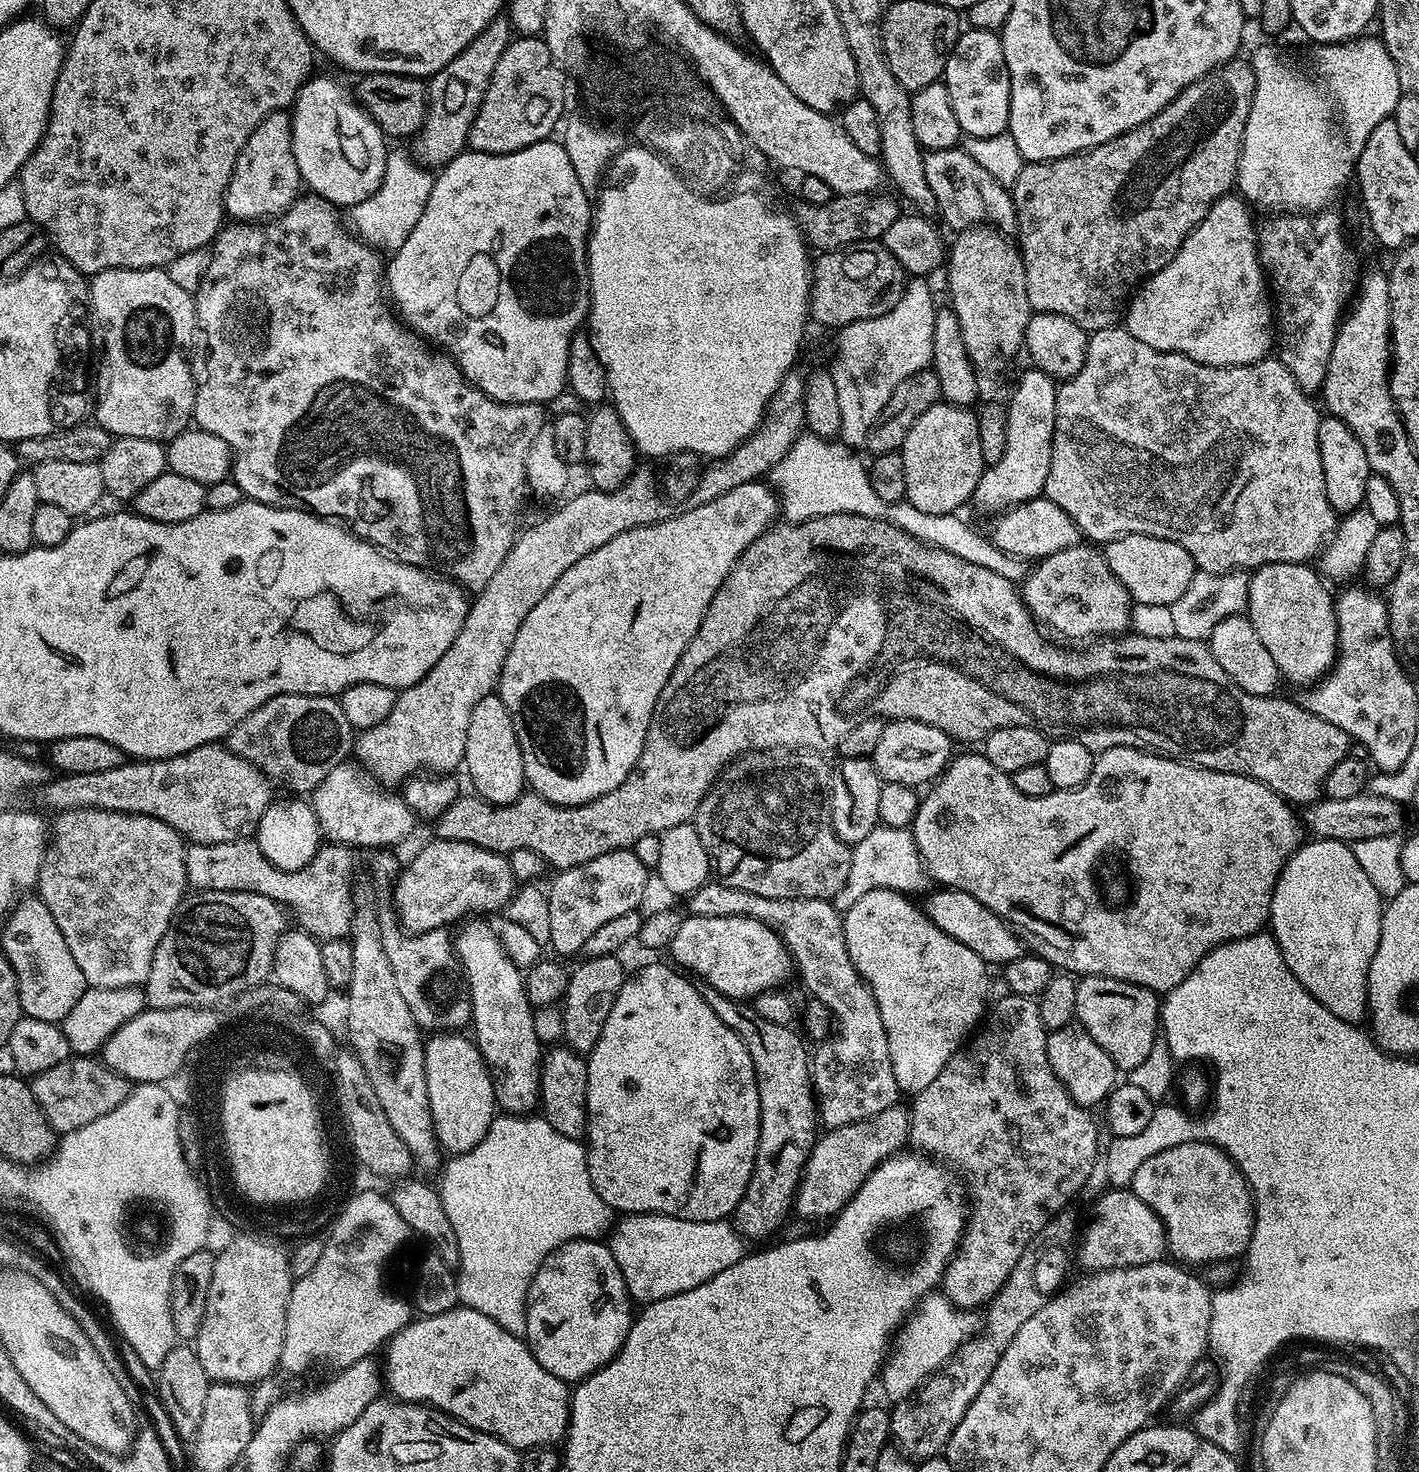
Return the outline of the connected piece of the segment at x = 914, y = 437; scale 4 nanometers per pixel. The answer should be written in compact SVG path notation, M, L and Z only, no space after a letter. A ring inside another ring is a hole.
M941 402L930 406L926 414L918 417L918 422L910 426L906 442L899 450L902 466L906 466L906 500L922 514L956 514L960 507L971 501L978 486L978 478L985 470L982 458L982 445L978 442L978 418L971 407Z

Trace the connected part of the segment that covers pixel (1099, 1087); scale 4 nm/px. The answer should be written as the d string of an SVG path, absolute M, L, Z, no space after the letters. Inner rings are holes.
M1078 1022L1048 1032L1048 1061L1070 1098L1085 1106L1103 1105L1118 1080L1118 1069L1110 1054L1106 1054L1106 1050L1102 1050Z

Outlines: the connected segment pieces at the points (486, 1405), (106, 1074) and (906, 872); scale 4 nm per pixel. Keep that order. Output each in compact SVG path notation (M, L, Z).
M457 1306L449 1310L446 1314L413 1319L412 1323L405 1326L401 1332L395 1332L391 1340L388 1341L383 1356L382 1380L386 1385L387 1391L389 1388L393 1392L389 1393L397 1401L406 1404L426 1404L429 1408L436 1408L439 1412L445 1412L448 1416L453 1416L455 1420L461 1420L462 1423L469 1424L472 1428L476 1428L480 1432L496 1436L502 1442L506 1442L510 1447L517 1450L556 1446L567 1437L568 1409L570 1407L569 1385L563 1380L554 1378L554 1374L550 1374L550 1370L546 1370L546 1366L542 1366L542 1362L538 1362L538 1358L534 1358L534 1354L521 1337L502 1330L502 1326L498 1326L498 1322L493 1322L491 1318L486 1318L486 1314L478 1314L478 1310Z
M73 1054L58 1062L58 1066L50 1066L50 1070L42 1070L31 1077L30 1087L49 1126L63 1134L94 1122L94 1118L102 1118L102 1114L110 1114L114 1106L128 1097L130 1081L111 1072L99 1059Z
M879 824L862 842L853 845L849 877L845 886L842 886L842 890L831 901L836 912L843 914L848 912L854 903L862 898L862 895L874 889L894 889L896 892L914 896L917 895L916 892L925 893L931 882L931 877L917 852L911 829Z

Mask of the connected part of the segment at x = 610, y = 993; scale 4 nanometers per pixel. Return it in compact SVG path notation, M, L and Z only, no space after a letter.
M619 955L599 956L598 958L581 959L581 964L576 969L571 969L568 977L568 989L564 991L562 1009L564 1014L564 1036L563 1043L573 1048L575 1052L587 1054L592 1051L602 1034L602 1026L606 1017L610 1014L610 1006L614 1006L614 998L618 998L618 990L622 990L626 979L624 964Z

